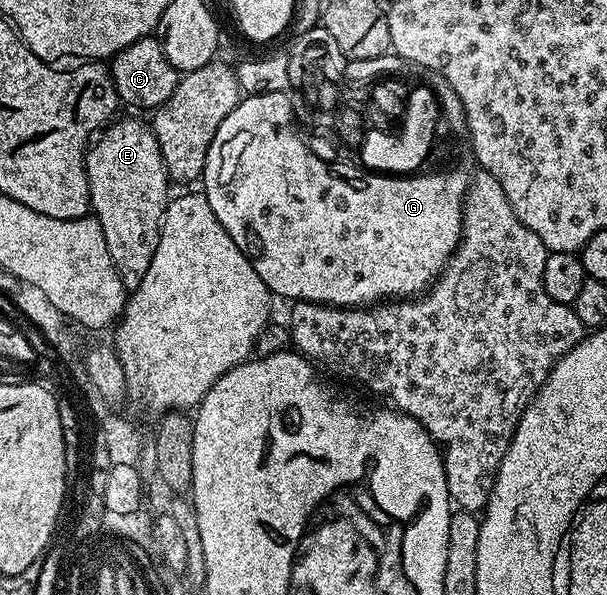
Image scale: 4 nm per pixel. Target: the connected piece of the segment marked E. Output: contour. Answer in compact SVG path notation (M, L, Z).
M135 119L117 122L112 122L106 131L98 136L98 139L88 148L84 161L90 189L90 210L102 225L106 247L109 248L110 258L113 259L115 270L122 279L124 289L133 291L145 277L145 271L149 269L153 253L160 241L163 215L171 195L169 191L171 180L165 167L164 157L161 155L160 144L157 143L155 133L150 126L146 122L141 123Z

